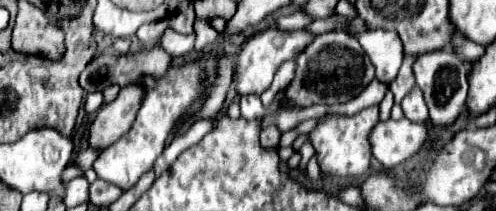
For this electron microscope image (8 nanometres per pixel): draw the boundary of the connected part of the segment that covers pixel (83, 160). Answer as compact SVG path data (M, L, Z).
M82 149L78 155L76 155L76 159L74 159L74 165L76 167L80 167L82 169L82 173L86 173L90 167L92 167L92 163L94 163L94 159L98 157L98 153L96 151L92 151L92 149Z

